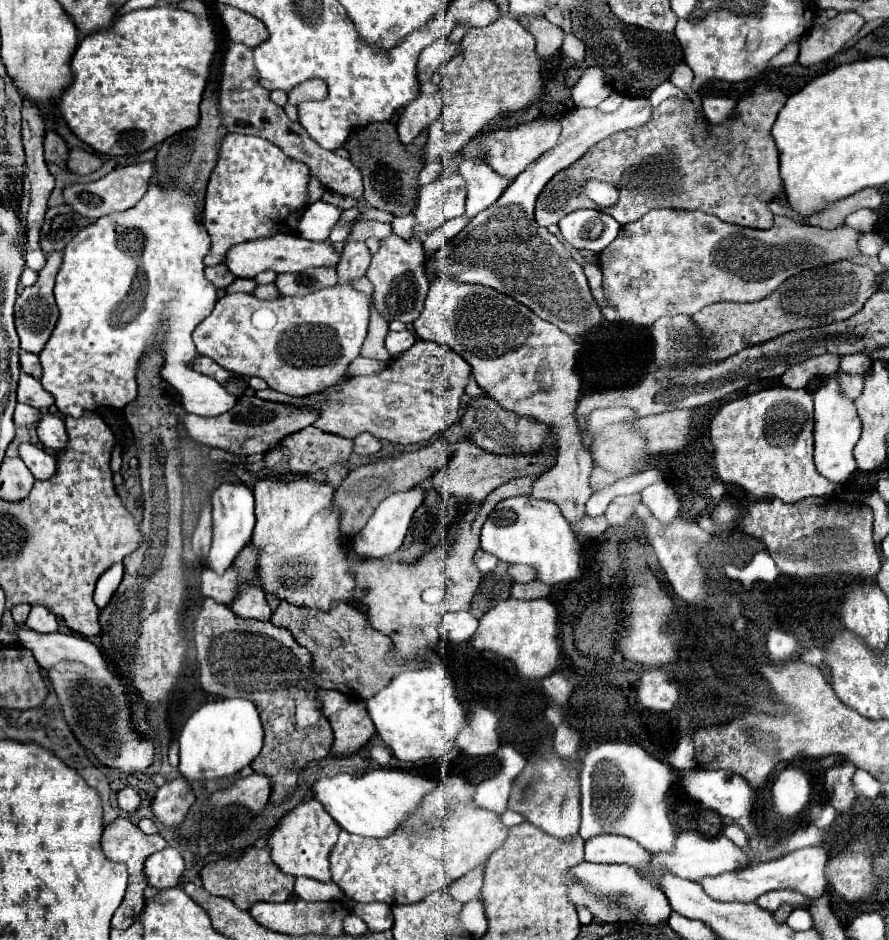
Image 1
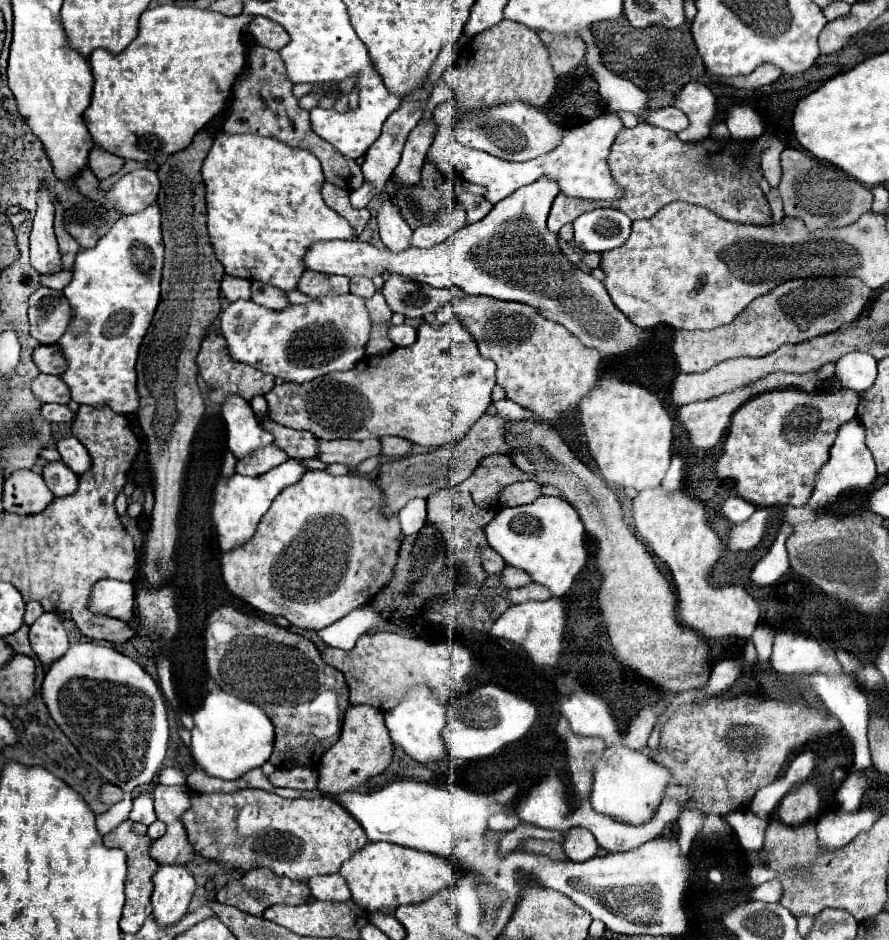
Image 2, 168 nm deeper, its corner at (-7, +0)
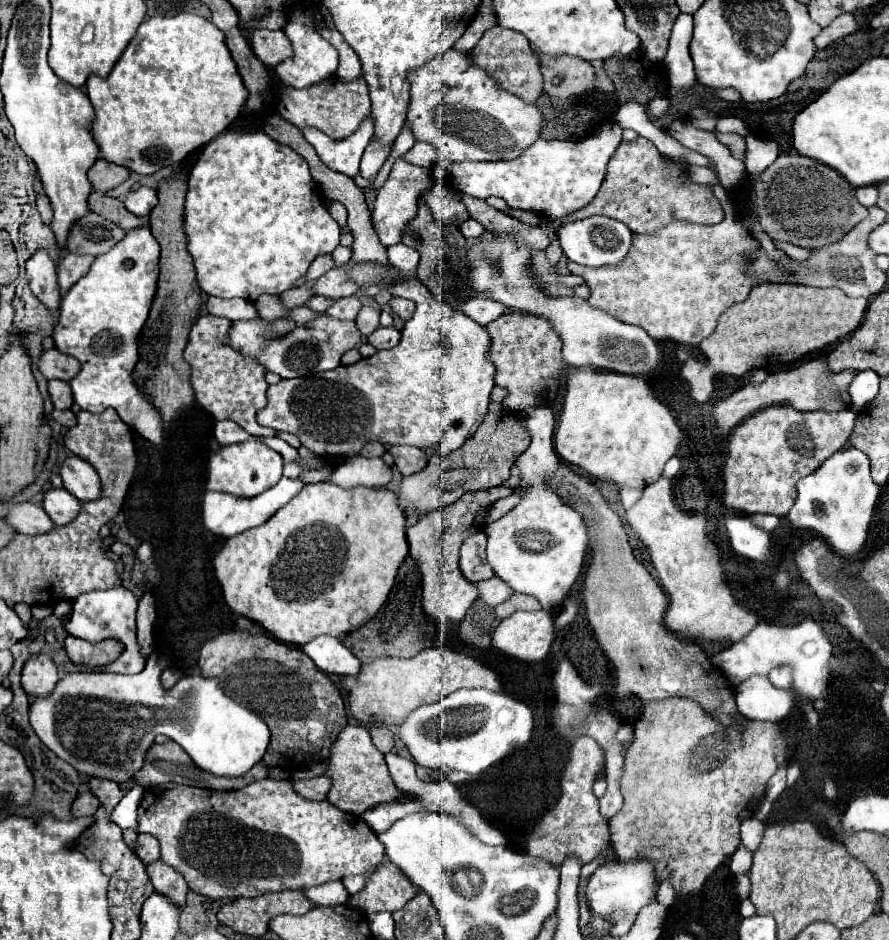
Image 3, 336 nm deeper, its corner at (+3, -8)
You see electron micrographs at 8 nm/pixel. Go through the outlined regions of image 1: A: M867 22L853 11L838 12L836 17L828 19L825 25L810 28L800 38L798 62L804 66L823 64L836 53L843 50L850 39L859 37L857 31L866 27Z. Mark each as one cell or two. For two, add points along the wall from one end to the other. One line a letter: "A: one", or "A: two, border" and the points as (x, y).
A: one

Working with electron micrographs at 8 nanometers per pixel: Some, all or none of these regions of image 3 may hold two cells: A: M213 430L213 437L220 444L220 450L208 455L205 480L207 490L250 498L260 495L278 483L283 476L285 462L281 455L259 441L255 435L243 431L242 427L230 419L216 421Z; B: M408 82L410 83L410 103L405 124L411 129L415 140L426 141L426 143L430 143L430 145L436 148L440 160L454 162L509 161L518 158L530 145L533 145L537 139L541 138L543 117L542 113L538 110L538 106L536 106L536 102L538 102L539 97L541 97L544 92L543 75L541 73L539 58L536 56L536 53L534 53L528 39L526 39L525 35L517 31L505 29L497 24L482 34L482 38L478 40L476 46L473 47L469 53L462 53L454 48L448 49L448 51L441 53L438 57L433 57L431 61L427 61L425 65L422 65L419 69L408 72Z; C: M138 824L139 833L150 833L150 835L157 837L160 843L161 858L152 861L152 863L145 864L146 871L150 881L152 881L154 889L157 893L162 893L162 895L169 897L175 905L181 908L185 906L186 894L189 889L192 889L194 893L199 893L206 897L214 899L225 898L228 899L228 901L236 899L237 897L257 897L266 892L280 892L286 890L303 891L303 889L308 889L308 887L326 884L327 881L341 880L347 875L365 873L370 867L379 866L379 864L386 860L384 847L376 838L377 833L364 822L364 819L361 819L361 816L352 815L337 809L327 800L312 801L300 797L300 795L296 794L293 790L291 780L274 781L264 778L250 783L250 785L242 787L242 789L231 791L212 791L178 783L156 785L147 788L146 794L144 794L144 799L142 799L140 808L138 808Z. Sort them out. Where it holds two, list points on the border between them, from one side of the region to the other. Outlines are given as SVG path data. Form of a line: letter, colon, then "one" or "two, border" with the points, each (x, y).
A: two, border (255, 437), (237, 442), (220, 446)
B: two, border (468, 53), (468, 59), (491, 76), (499, 88), (512, 92), (523, 100), (535, 104)
C: two, border (160, 859), (171, 865), (183, 877), (189, 888)

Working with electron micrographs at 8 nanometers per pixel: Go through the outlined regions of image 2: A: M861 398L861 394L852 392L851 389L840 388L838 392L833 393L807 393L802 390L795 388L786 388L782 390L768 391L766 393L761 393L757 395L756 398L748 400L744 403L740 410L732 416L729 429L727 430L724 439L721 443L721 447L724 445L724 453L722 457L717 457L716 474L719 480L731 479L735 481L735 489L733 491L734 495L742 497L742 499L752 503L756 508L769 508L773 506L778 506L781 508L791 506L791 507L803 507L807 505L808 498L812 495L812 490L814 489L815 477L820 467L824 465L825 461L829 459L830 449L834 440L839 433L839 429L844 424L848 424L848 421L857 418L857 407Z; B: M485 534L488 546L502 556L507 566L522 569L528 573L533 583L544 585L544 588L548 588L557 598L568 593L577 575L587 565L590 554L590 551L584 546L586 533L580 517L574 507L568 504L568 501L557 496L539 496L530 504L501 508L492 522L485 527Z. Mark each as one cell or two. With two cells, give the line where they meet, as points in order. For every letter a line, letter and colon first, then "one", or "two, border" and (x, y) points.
A: one
B: one

